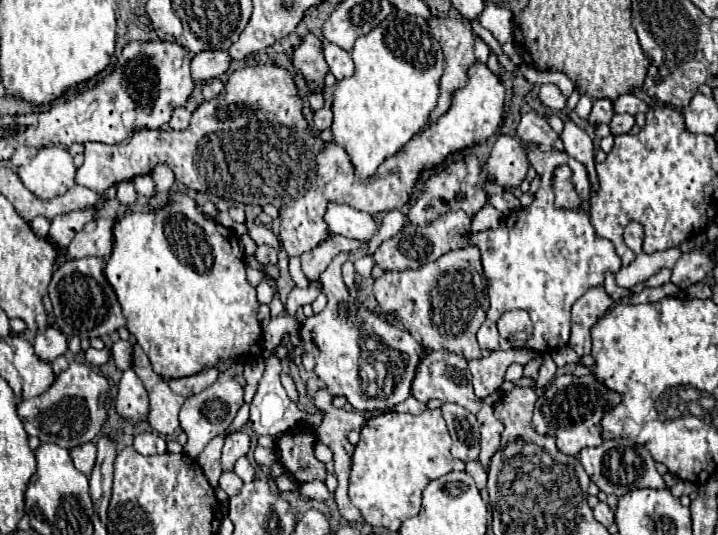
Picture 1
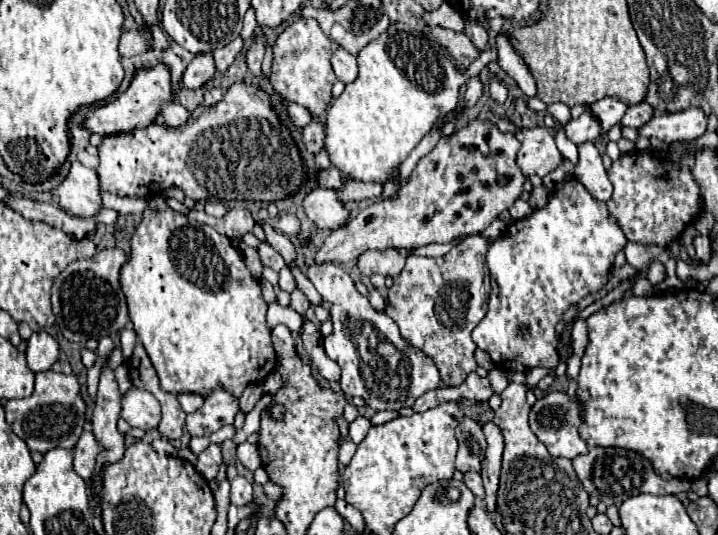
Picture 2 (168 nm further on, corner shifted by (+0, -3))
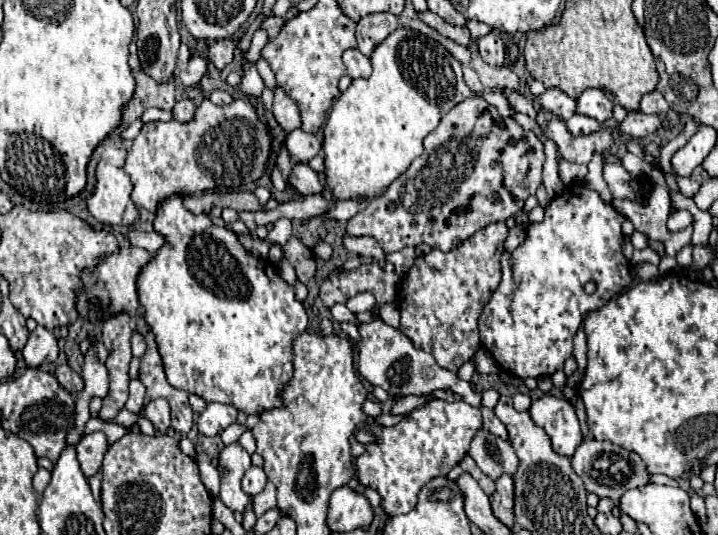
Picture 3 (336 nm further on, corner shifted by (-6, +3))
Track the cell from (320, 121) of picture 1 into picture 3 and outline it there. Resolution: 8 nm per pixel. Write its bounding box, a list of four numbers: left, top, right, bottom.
[286,129,322,163]

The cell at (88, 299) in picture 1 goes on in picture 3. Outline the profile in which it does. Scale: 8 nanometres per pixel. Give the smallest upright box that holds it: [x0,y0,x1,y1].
[76,247,152,325]

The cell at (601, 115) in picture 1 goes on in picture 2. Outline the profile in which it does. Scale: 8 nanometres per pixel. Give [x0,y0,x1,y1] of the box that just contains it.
[566,111,600,145]

